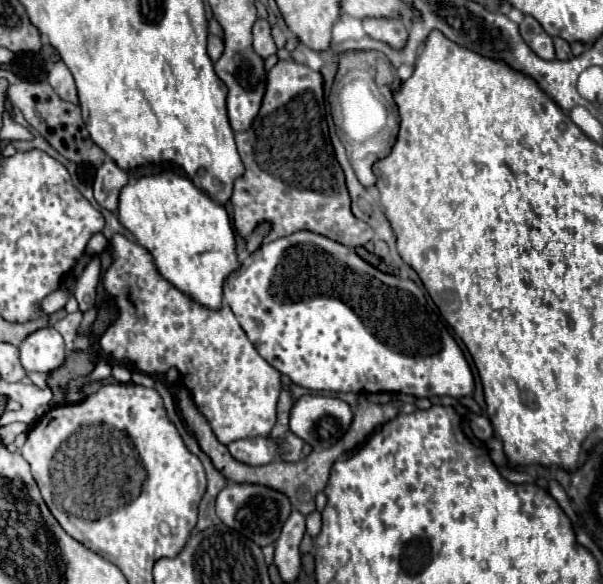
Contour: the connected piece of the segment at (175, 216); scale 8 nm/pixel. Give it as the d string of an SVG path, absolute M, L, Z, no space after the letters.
M169 169L127 183L119 195L117 217L135 235L137 243L153 255L167 281L209 309L221 307L223 281L239 267L235 231L223 205L195 187L189 177Z

